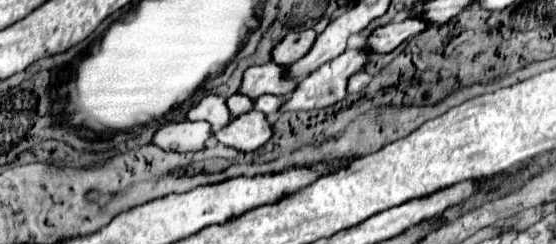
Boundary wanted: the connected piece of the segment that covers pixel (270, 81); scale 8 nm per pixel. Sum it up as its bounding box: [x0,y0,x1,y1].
[239,62,295,98]

